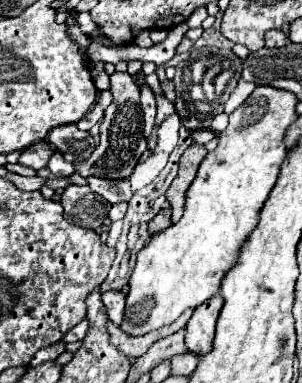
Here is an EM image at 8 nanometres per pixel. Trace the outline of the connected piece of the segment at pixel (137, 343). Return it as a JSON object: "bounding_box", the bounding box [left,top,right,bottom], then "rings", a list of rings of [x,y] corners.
{"bounding_box":[108,309,195,360],"rings":[[[195,309],[186,310],[174,324],[164,326],[164,328],[154,330],[154,332],[148,332],[148,334],[144,334],[144,336],[130,336],[130,334],[126,334],[124,330],[120,330],[120,328],[116,328],[116,326],[112,326],[112,324],[110,324],[108,332],[110,332],[112,344],[116,344],[116,348],[120,348],[120,352],[124,352],[130,360],[134,360],[134,358],[146,354],[146,352],[148,352],[148,346],[152,346],[152,342],[156,342],[158,338],[166,338],[168,334],[174,334],[176,330],[184,328],[194,310]]]}

